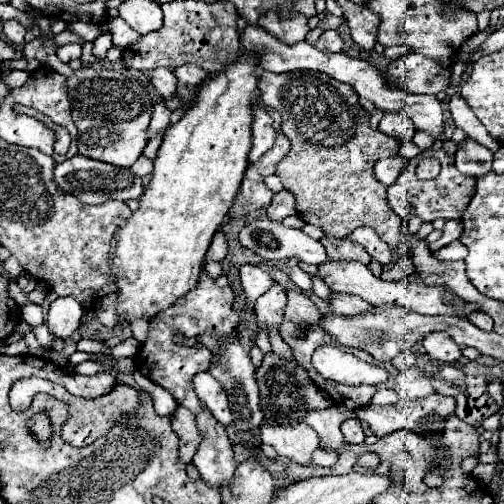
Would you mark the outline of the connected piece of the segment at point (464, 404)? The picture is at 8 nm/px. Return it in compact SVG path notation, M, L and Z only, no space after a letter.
M469 376L467 390L463 394L457 394L455 416L463 418L469 424L477 424L489 414L497 412L499 406L487 394L487 384L489 384L487 376Z

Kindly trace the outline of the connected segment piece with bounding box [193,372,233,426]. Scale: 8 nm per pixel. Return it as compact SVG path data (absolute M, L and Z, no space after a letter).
M199 372L193 378L193 386L199 400L217 418L217 422L221 426L229 426L233 422L233 414L231 414L231 408L227 404L227 394L221 388L221 384L209 372Z

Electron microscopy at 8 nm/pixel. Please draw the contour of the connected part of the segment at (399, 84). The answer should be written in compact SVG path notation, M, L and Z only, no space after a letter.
M409 52L399 60L391 60L383 76L393 88L403 88L413 94L439 94L449 84L449 74L437 60Z

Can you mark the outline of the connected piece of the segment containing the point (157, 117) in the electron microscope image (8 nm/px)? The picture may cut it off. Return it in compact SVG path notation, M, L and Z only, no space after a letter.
M159 102L159 104L155 104L155 108L153 108L153 118L151 118L151 124L149 124L149 134L147 134L147 138L151 140L151 138L155 138L159 132L163 132L169 124L171 124L171 112L163 106L163 102Z

